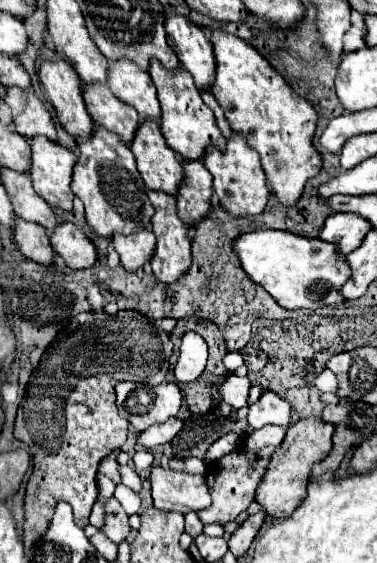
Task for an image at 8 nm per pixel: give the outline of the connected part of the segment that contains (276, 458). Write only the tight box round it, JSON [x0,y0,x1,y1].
[255,417,333,519]

